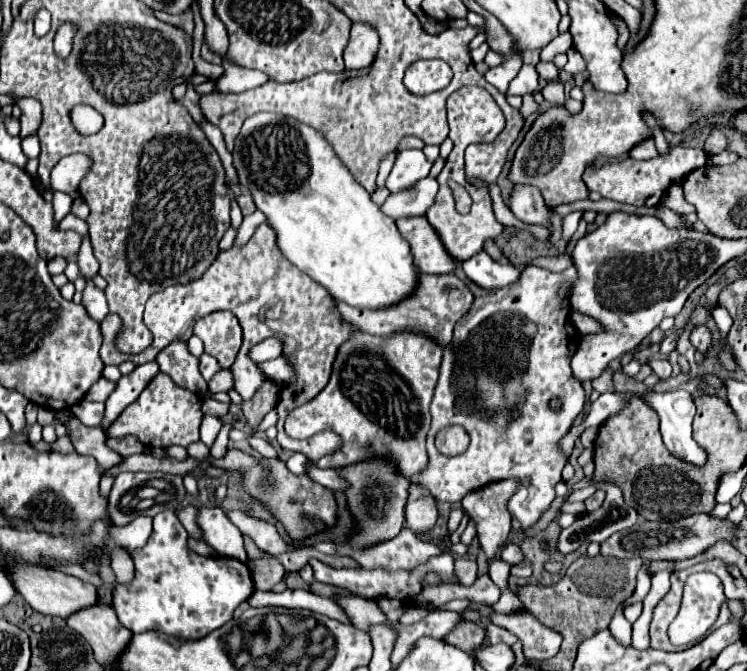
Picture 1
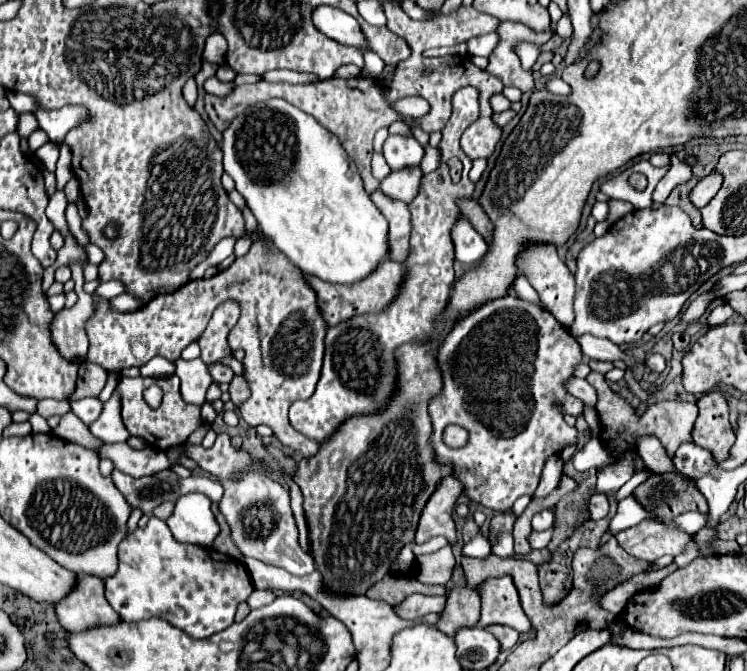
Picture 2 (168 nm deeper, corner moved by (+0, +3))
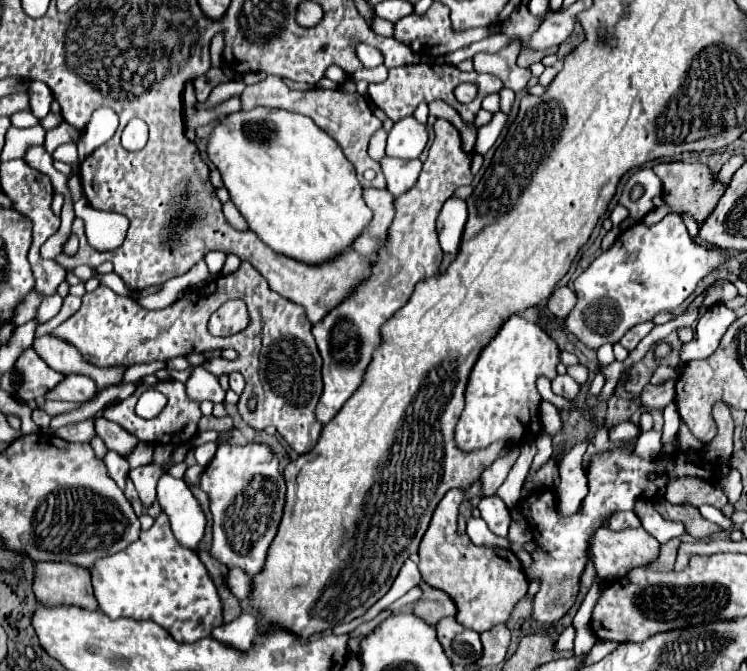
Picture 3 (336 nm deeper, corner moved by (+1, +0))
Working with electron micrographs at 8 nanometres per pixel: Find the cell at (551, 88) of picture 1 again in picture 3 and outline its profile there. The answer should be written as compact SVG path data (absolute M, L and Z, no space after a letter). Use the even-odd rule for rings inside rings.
M509 45L505 49L501 49L495 55L487 55L487 53L479 53L473 57L473 67L479 73L491 73L497 75L505 87L513 89L515 93L523 91L531 79L531 71L529 69L521 69L515 59L517 59L517 45Z

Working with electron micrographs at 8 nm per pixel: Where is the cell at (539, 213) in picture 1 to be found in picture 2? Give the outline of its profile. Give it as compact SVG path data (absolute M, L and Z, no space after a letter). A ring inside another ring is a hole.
M530 246L528 250L524 250L518 256L520 262L516 262L520 266L520 270L524 272L524 276L528 278L528 282L534 286L534 290L538 292L540 300L544 302L544 306L560 320L564 322L564 326L570 326L574 322L574 312L572 312L572 302L574 302L574 276L570 274L570 270L566 268L566 264L558 258L556 248L554 246Z

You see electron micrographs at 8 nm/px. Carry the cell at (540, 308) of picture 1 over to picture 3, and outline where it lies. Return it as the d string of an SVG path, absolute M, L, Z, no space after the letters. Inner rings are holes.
M511 315L499 327L497 335L483 347L483 351L479 353L471 369L467 389L465 389L465 409L455 427L457 449L463 453L471 453L471 451L487 449L491 443L497 443L497 441L505 441L509 447L521 447L533 441L541 433L541 421L539 421L541 395L535 383L539 377L547 377L547 379L557 377L559 355L561 355L561 349L543 329L539 329L535 323L525 321L521 315Z

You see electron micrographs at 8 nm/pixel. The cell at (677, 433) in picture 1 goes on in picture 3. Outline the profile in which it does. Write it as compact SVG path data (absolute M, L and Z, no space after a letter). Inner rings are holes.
M701 505L699 511L701 511L701 515L703 515L705 519L717 523L719 527L723 527L723 529L729 529L729 527L731 527L731 519L725 517L721 509L717 509L717 507L713 507L713 505Z

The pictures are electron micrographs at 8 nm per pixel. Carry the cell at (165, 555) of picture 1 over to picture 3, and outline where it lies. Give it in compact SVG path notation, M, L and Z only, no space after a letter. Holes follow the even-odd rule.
M161 513L155 519L149 531L141 531L141 537L133 541L125 551L99 559L91 567L91 577L99 607L111 619L121 619L121 617L151 619L161 627L165 627L171 633L171 637L179 643L195 643L199 639L205 639L213 633L213 629L223 625L223 603L207 567L201 563L195 551L183 549L175 541L165 513Z

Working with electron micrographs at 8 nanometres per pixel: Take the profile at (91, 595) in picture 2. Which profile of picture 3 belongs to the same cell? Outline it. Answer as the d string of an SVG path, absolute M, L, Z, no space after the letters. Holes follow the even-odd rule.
M35 563L33 591L41 605L75 605L81 609L97 611L99 603L93 595L91 573L77 565L63 563Z

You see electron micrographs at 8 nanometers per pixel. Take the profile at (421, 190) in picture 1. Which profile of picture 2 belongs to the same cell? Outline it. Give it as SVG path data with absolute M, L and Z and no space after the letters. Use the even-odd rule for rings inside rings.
M418 166L412 170L394 170L382 180L380 190L394 200L410 204L418 194L420 180L422 180L422 170Z

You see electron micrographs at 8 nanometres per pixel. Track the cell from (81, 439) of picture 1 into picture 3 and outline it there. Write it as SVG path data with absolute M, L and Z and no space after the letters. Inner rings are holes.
M149 463L149 465L133 469L133 483L135 483L139 499L143 503L143 509L147 509L155 501L155 487L163 473L165 473L165 469L157 463Z

